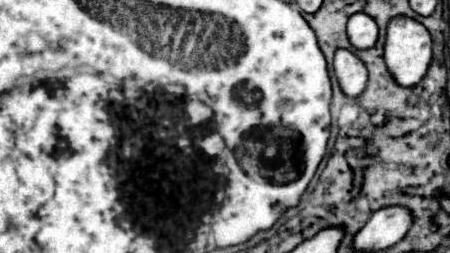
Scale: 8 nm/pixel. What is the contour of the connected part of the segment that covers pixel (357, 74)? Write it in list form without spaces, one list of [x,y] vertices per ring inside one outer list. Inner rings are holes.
[[[339,48],[335,52],[333,68],[335,68],[335,76],[341,84],[341,90],[351,98],[361,96],[361,92],[365,90],[365,84],[367,84],[367,68],[363,66],[363,62],[353,52]]]

